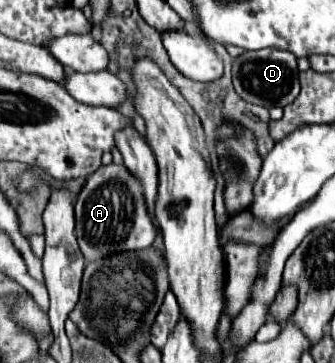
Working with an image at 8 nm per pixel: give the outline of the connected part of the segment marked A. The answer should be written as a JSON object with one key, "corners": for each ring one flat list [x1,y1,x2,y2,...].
{"corners":[[101,165,91,173,77,195,75,201,75,221,77,221,77,241,85,261,97,261,113,251,145,249,153,245,157,237,157,227,147,211,141,181,129,173,125,165]]}

